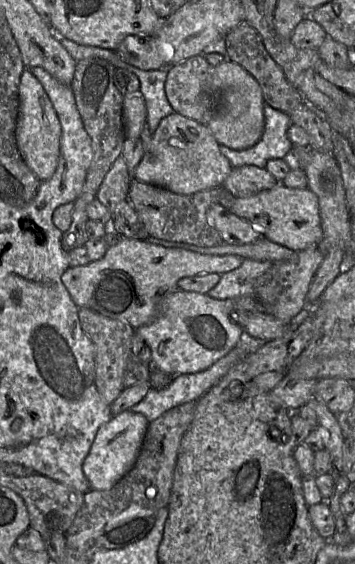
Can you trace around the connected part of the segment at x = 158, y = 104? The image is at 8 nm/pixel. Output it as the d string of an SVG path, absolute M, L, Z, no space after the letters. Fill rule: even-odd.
M128 64L128 71L134 73L139 81L139 92L143 95L147 109L147 126L155 132L160 121L174 113L165 94L168 69L141 70Z

